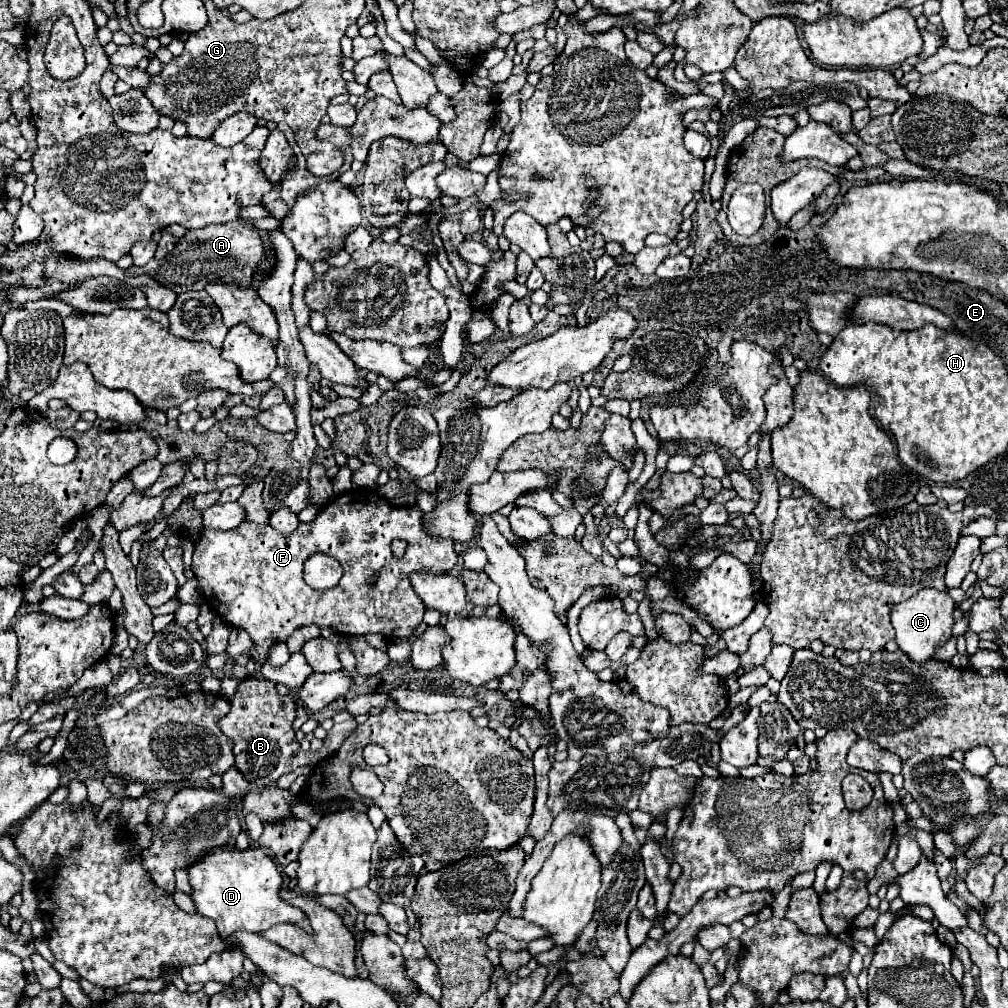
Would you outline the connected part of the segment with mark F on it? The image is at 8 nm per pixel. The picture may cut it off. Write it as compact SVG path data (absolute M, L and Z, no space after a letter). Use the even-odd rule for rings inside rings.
M357 488L355 494L347 492L333 498L319 510L317 518L307 524L305 530L293 530L289 536L273 532L267 522L245 522L239 528L227 532L203 530L201 540L193 552L191 570L203 588L205 602L225 622L233 624L235 628L243 628L251 636L255 648L249 658L263 666L273 644L287 642L293 630L309 624L315 624L319 628L333 628L335 632L345 636L383 634L389 640L407 640L425 614L425 606L411 588L407 576L411 572L449 572L455 564L457 552L453 548L453 540L437 540L429 536L429 532L425 532L423 528L423 512L419 510L419 506L393 506L375 490L369 492L365 488ZM395 538L407 542L403 558L395 558L391 554L391 540ZM317 552L337 558L345 570L341 582L331 590L313 590L303 580L303 562ZM375 572L379 572L379 580L371 586L367 578Z

